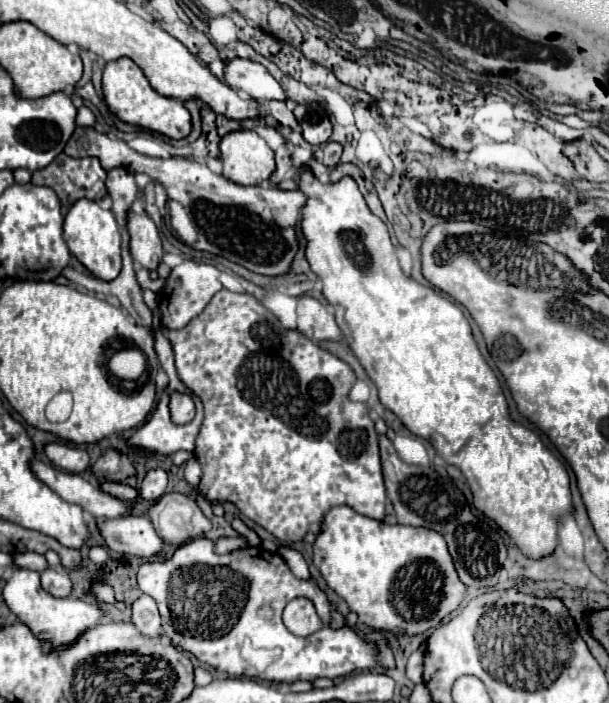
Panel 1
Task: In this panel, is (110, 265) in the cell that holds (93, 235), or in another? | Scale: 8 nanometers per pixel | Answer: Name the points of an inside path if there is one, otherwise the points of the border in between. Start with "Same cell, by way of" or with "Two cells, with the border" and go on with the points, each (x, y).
Same cell, by way of (100, 256)

